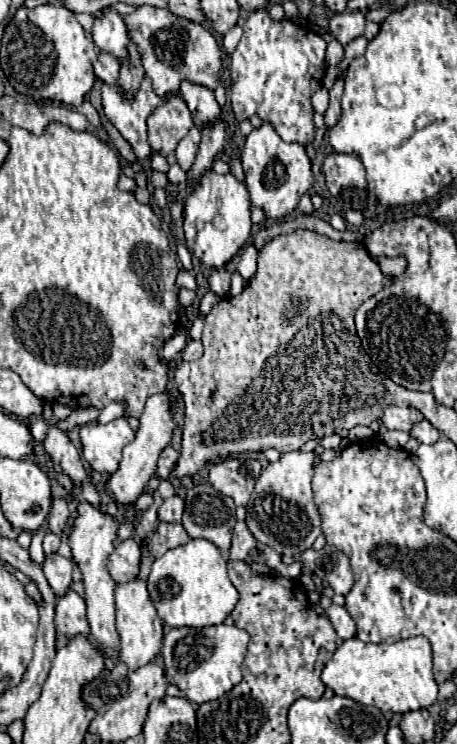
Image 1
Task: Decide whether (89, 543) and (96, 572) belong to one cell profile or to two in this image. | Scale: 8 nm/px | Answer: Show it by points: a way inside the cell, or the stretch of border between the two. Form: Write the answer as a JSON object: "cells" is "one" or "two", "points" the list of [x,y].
{"cells":"one","points":[[90,534],[97,542]]}

